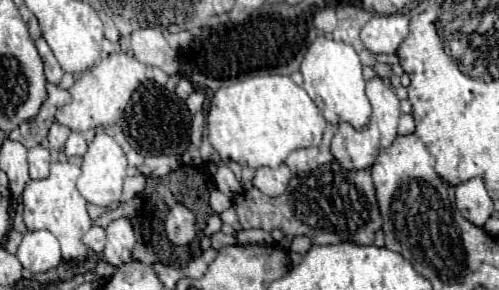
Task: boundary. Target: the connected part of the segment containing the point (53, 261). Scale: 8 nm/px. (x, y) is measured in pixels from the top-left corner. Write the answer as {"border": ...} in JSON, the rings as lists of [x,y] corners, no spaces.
{"border":[[[47,230],[25,232],[23,242],[19,244],[17,258],[25,270],[37,274],[57,268],[61,264],[61,250],[57,238]]]}

